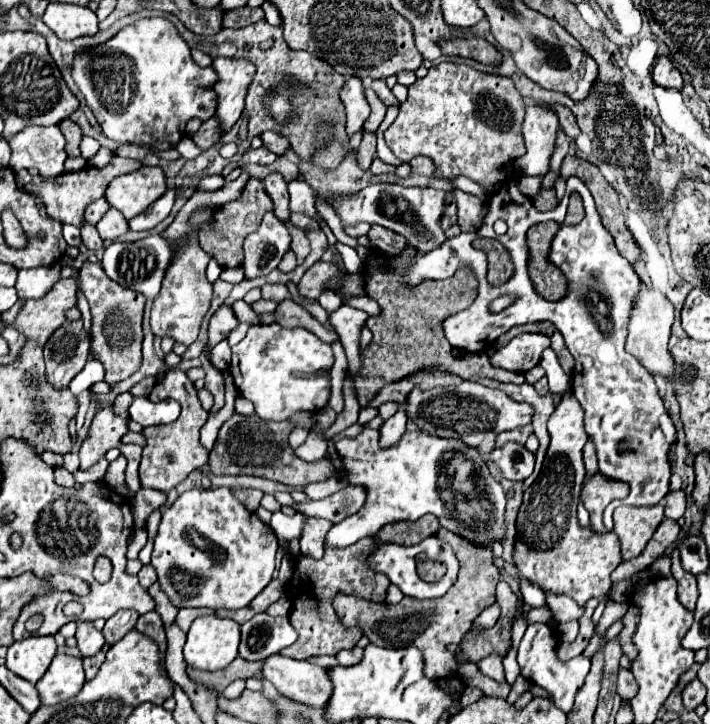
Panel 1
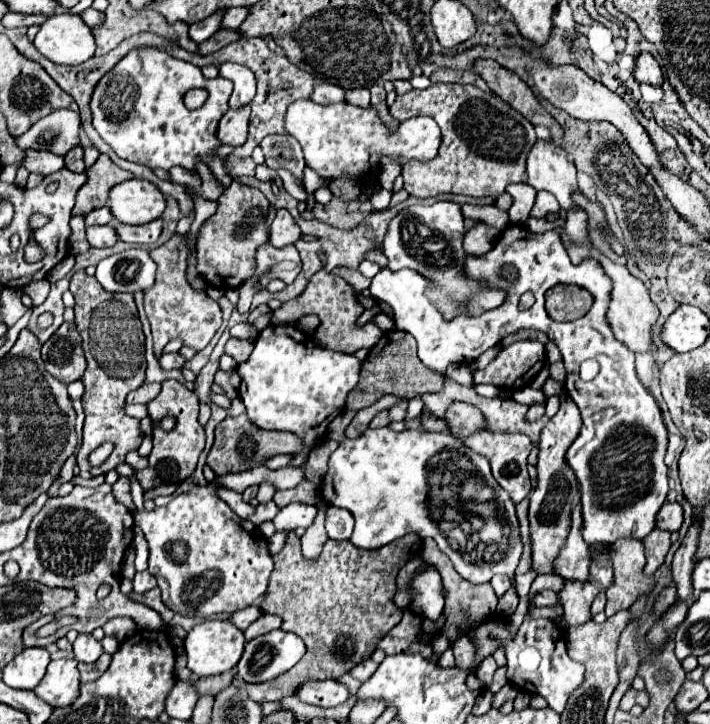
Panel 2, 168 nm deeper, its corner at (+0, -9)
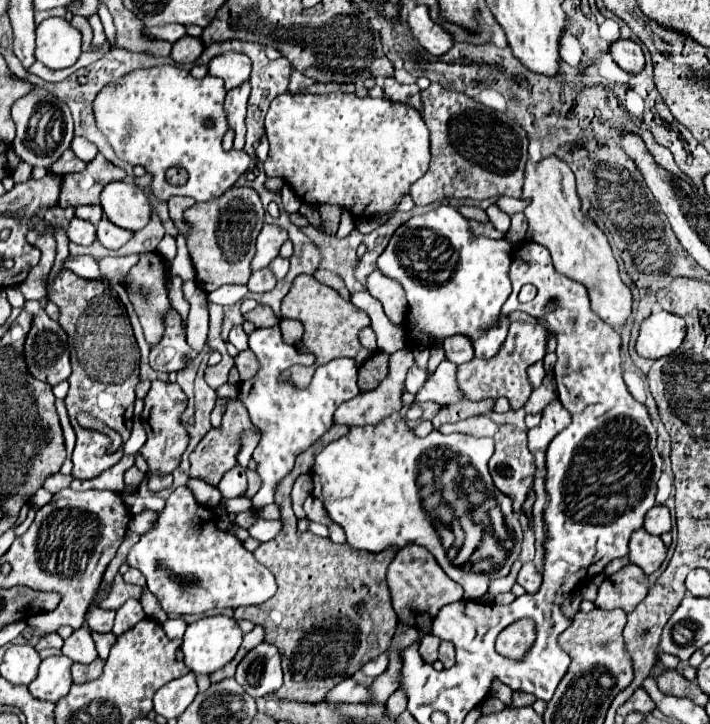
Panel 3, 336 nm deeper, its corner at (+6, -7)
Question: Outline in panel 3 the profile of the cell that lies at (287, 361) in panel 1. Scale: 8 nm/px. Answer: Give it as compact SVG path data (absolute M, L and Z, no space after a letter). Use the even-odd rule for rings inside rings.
M278 327L256 329L250 335L250 349L256 353L260 369L252 379L240 383L238 401L242 401L242 405L248 409L252 423L262 433L262 439L252 455L258 463L256 471L262 479L262 487L252 497L252 503L256 509L262 509L274 503L278 483L294 469L294 459L300 453L304 453L310 445L314 445L332 427L334 411L340 403L356 397L360 389L356 385L358 367L354 359L332 359L330 363L316 365L312 353L300 353L294 345L284 343ZM296 363L316 365L312 383L306 389L300 389L290 381L280 381L282 371Z

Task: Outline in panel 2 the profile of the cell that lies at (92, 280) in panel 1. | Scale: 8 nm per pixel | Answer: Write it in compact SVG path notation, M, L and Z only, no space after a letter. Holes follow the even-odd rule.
M76 271L72 275L70 291L76 299L74 321L82 337L82 349L88 363L86 373L82 375L82 407L86 413L84 439L76 455L76 463L80 467L80 477L90 479L96 475L104 475L116 465L125 463L126 453L138 449L144 439L144 433L140 431L140 421L124 413L126 395L144 383L144 333L138 319L136 303L130 293L108 293L94 277L86 275L84 271ZM106 441L112 441L116 445L112 455L100 467L92 467L88 463L88 455Z

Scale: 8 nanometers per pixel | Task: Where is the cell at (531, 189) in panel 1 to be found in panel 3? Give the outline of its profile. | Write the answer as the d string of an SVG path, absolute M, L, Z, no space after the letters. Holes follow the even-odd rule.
M490 205L490 207L486 209L486 213L488 213L488 217L490 217L490 223L492 223L500 233L508 233L508 229L510 229L510 217L508 217L498 205Z

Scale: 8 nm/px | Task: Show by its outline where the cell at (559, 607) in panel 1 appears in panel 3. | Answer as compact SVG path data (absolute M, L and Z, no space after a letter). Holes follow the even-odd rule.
M534 563L522 565L522 569L520 569L516 581L518 581L518 583L526 589L526 593L530 593L530 595L532 595L534 591L538 591L538 587L542 585L542 577L540 577L540 573L536 571Z

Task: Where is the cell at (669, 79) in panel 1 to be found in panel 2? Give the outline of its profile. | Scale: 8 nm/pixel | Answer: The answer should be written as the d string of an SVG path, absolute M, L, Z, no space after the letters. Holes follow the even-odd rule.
M642 51L638 57L636 57L636 69L634 69L634 79L638 83L648 83L648 85L662 85L662 71L660 71L660 65L658 61Z

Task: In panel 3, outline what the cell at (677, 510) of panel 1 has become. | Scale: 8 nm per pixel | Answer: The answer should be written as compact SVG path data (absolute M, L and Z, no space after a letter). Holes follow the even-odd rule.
M656 505L646 513L646 521L644 521L644 529L652 535L662 535L668 533L672 529L672 521L670 521L670 511L664 505Z

